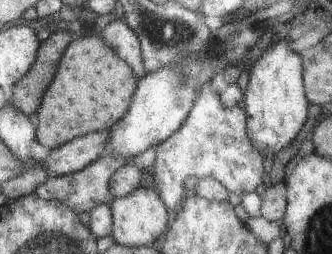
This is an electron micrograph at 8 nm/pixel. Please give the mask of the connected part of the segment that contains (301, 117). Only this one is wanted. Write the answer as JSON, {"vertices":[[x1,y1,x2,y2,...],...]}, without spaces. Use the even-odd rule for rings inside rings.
{"vertices":[[282,40,261,53,249,71,250,81,246,92,242,92,237,83,232,83,221,92,219,99,225,109,237,108,244,101,249,141,264,157,268,154,274,156,290,143,295,143,298,132,308,118,311,103,303,85,303,57,292,51,290,41]]}

